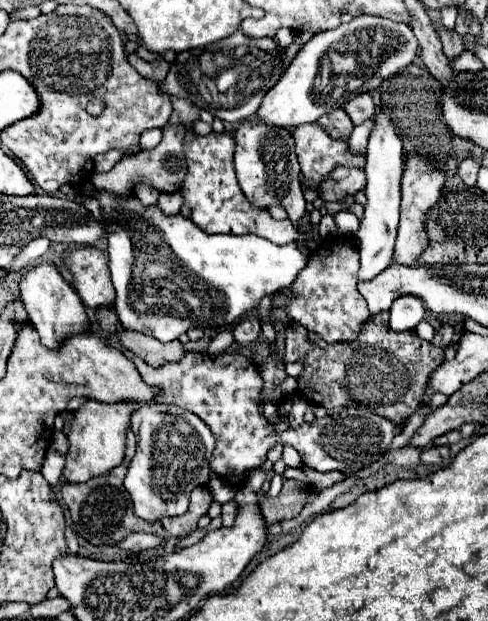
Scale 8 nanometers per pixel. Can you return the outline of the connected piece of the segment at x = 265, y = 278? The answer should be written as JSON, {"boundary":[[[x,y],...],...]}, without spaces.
{"boundary":[[[95,191],[93,193],[103,209],[103,219],[107,223],[107,241],[109,241],[109,269],[111,269],[111,279],[113,279],[113,287],[117,291],[117,299],[115,299],[115,311],[119,315],[119,321],[123,325],[123,329],[135,329],[141,331],[145,335],[157,337],[159,341],[167,343],[177,339],[181,333],[185,333],[189,327],[201,325],[201,327],[227,327],[227,325],[235,325],[243,315],[247,315],[251,309],[255,309],[261,301],[263,295],[273,295],[283,287],[289,287],[293,283],[293,279],[297,277],[297,273],[305,267],[307,257],[297,249],[297,243],[289,243],[289,245],[275,245],[263,237],[257,235],[209,235],[205,231],[201,231],[197,225],[191,223],[191,219],[185,219],[181,215],[163,215],[155,205],[145,207],[141,205],[141,201],[137,197],[109,197],[103,191]]]}

